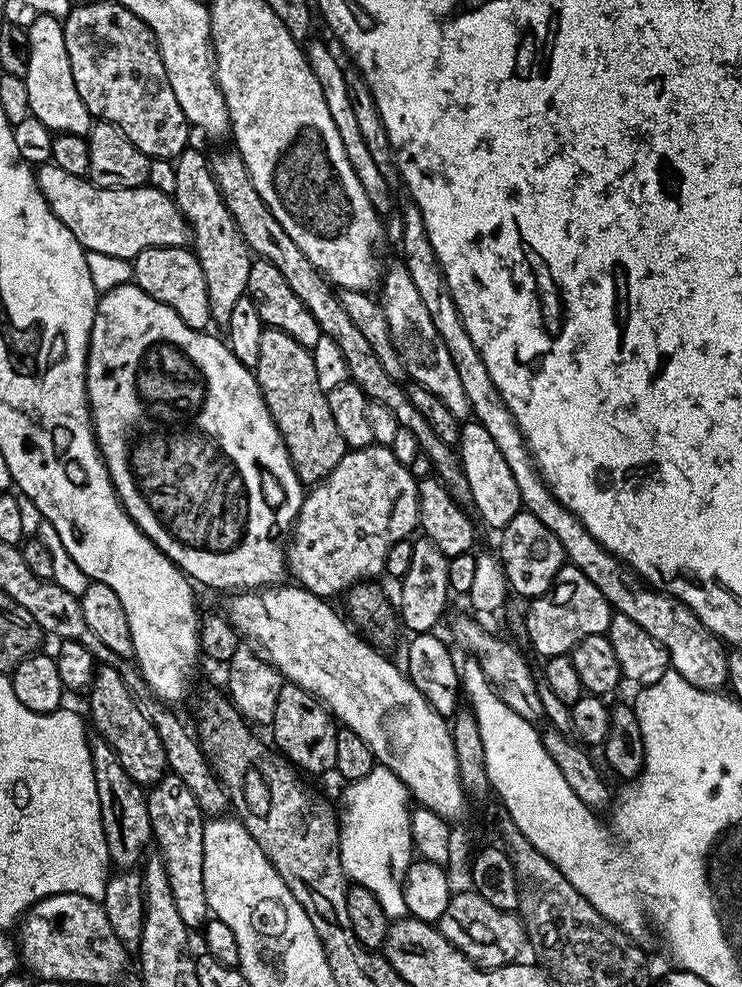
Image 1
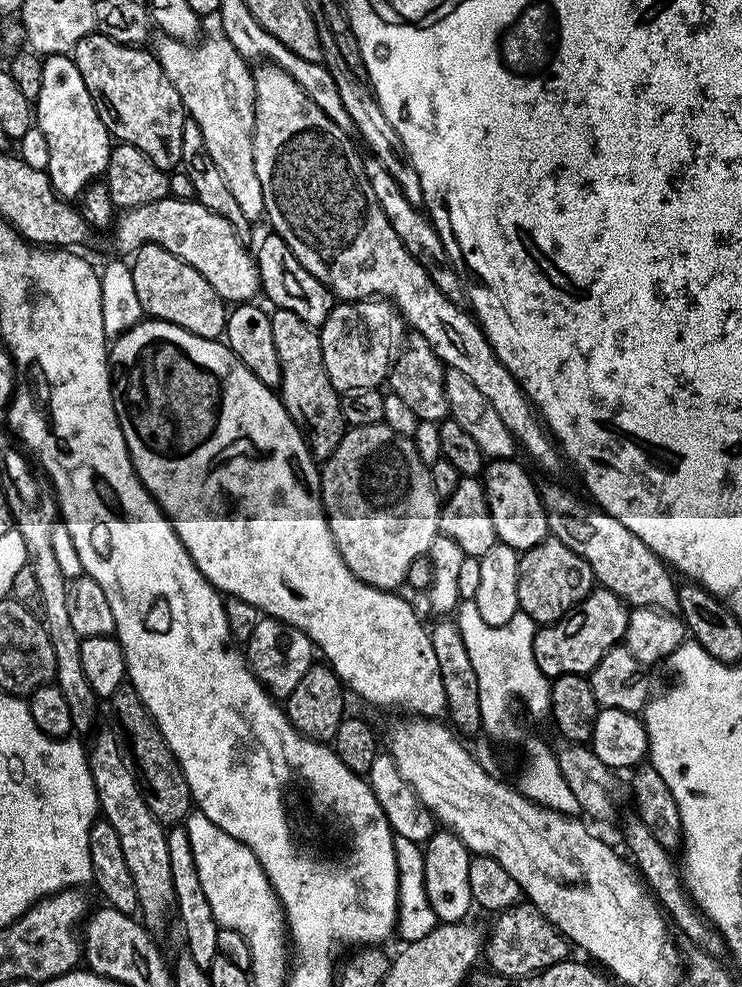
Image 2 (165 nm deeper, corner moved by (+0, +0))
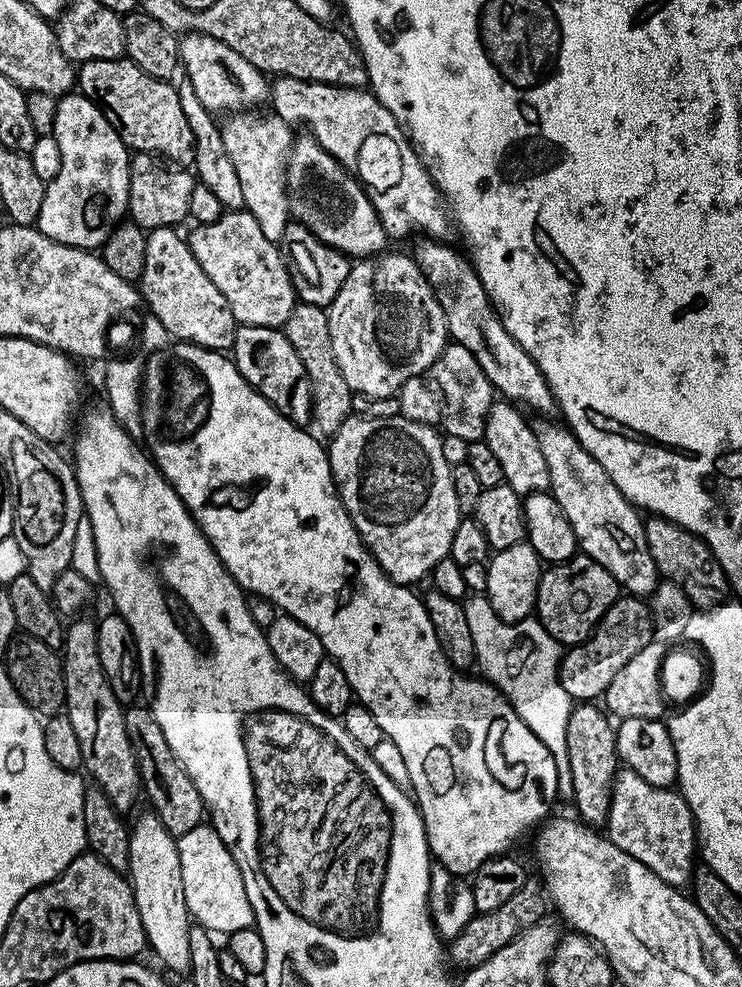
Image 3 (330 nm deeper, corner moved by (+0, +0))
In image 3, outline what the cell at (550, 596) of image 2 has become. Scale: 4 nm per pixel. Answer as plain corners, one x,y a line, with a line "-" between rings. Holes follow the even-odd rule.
577,554
541,571
534,616
562,646
581,644
591,636
606,610
610,610
610,606
621,595
620,584
610,574
610,570
598,566
594,558

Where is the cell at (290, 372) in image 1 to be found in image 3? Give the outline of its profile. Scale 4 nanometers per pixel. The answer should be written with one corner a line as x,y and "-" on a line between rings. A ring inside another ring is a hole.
297,302
294,310
290,310
290,318
286,318
282,331
290,342
290,346
294,346
294,350
298,350
298,358
302,358
302,366
306,366
306,376
310,378
311,423
316,424
315,431
321,437
331,438
336,435
342,422
346,422
348,417
353,415
353,392
350,390
350,386
346,386
346,378
342,378
342,374
338,370
338,362
334,358
334,350
330,346
328,313
318,306

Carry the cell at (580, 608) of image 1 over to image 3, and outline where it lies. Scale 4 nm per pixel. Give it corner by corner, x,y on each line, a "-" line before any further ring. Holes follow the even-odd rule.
631,594
621,595
620,599
606,610
599,624
588,639
581,644
573,644
560,658
560,685
574,702
596,702
603,697
610,686
614,674
653,640
652,609
643,599

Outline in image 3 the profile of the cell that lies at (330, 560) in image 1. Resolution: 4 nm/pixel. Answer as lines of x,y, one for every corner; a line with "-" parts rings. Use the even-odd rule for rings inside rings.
353,414
331,437
326,451
336,492
369,554
389,580
416,586
423,576
425,579
432,568
438,566
438,562
442,562
442,558
449,556
450,541
462,519
458,498
454,498
452,467
442,454
441,433
436,428
410,422
402,415
370,418

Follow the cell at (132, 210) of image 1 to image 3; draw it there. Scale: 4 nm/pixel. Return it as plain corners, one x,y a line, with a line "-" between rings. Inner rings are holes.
228,210
218,222
193,229
192,236
187,237
188,245
210,282
222,290
222,298
226,298
237,325
283,329
286,318
290,318
290,310
294,310
298,302
292,273
281,249
262,234
258,221
247,210

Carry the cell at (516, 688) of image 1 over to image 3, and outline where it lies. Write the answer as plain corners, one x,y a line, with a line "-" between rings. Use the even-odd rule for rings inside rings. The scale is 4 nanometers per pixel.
617,767
616,777
612,780
606,835
618,850
626,850
630,858
638,858
646,870
658,874
662,882
673,888
683,889
691,881
692,855
697,855
698,837
690,806
679,791
650,786
650,782
646,782
646,778
638,778
634,770

